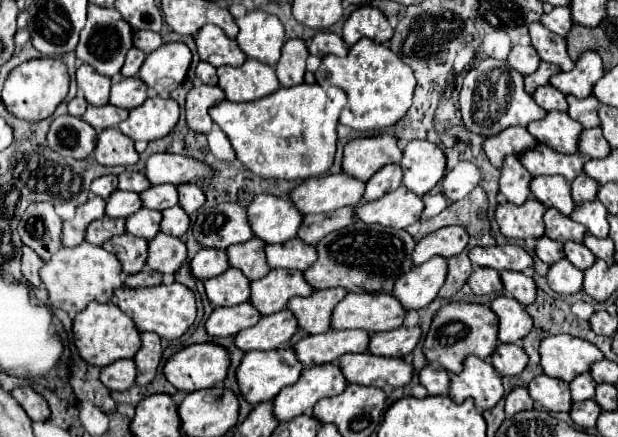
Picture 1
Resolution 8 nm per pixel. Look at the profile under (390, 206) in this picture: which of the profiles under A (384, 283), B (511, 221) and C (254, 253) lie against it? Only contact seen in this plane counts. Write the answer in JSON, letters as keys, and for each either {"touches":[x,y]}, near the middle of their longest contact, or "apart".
{"A":{"touches":[380,224]},"B":"apart","C":"apart"}

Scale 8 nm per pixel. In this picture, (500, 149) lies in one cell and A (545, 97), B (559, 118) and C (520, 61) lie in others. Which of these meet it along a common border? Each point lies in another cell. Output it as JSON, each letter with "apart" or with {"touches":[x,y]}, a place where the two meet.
{"A":"apart","B":{"touches":[531,135]},"C":"apart"}

